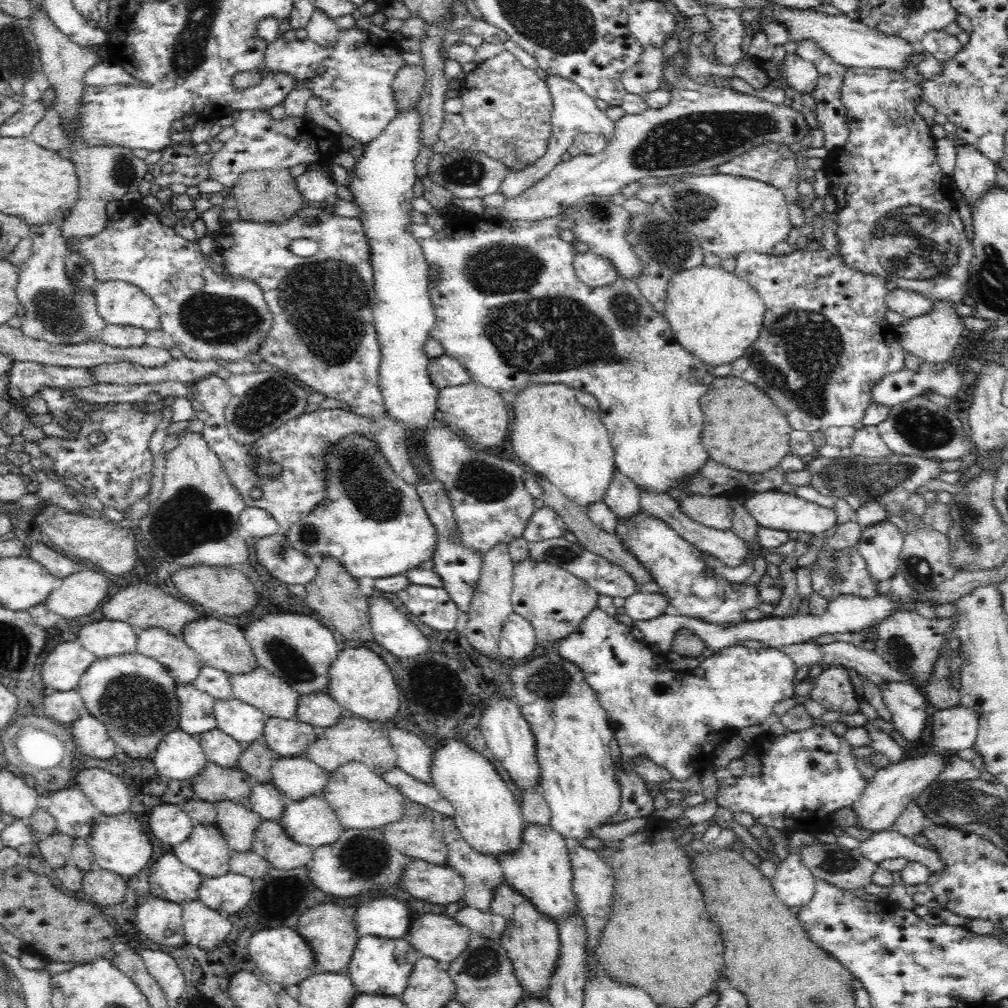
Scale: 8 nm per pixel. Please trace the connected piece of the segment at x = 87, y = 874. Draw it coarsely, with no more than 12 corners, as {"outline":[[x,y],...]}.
{"outline":[[94,867],[84,871],[81,895],[98,906],[124,900],[123,876]]}

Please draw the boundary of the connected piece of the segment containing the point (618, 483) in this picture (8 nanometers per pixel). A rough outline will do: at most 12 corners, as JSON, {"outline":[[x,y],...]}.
{"outline":[[614,470],[604,503],[617,519],[641,512],[640,494],[628,475]]}

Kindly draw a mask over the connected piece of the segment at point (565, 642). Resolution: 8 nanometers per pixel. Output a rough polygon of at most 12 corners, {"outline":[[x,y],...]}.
{"outline":[[599,607],[551,646],[626,767],[686,780],[794,696],[782,649],[707,653],[703,677]]}

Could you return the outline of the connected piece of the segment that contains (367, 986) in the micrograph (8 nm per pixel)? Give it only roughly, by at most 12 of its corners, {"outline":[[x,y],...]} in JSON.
{"outline":[[362,936],[347,974],[358,994],[400,998],[421,954]]}

